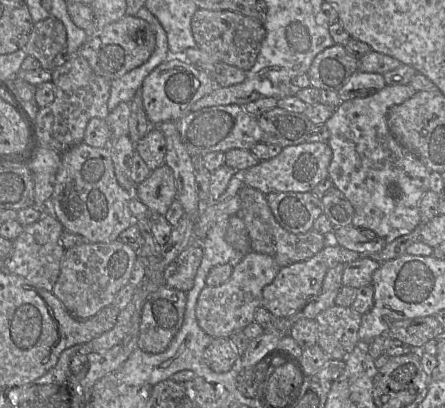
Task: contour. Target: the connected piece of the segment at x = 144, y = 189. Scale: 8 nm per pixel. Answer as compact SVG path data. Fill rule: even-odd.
M164 163L152 170L143 182L137 184L134 196L148 207L151 214L165 216L177 199L177 186L171 167Z

